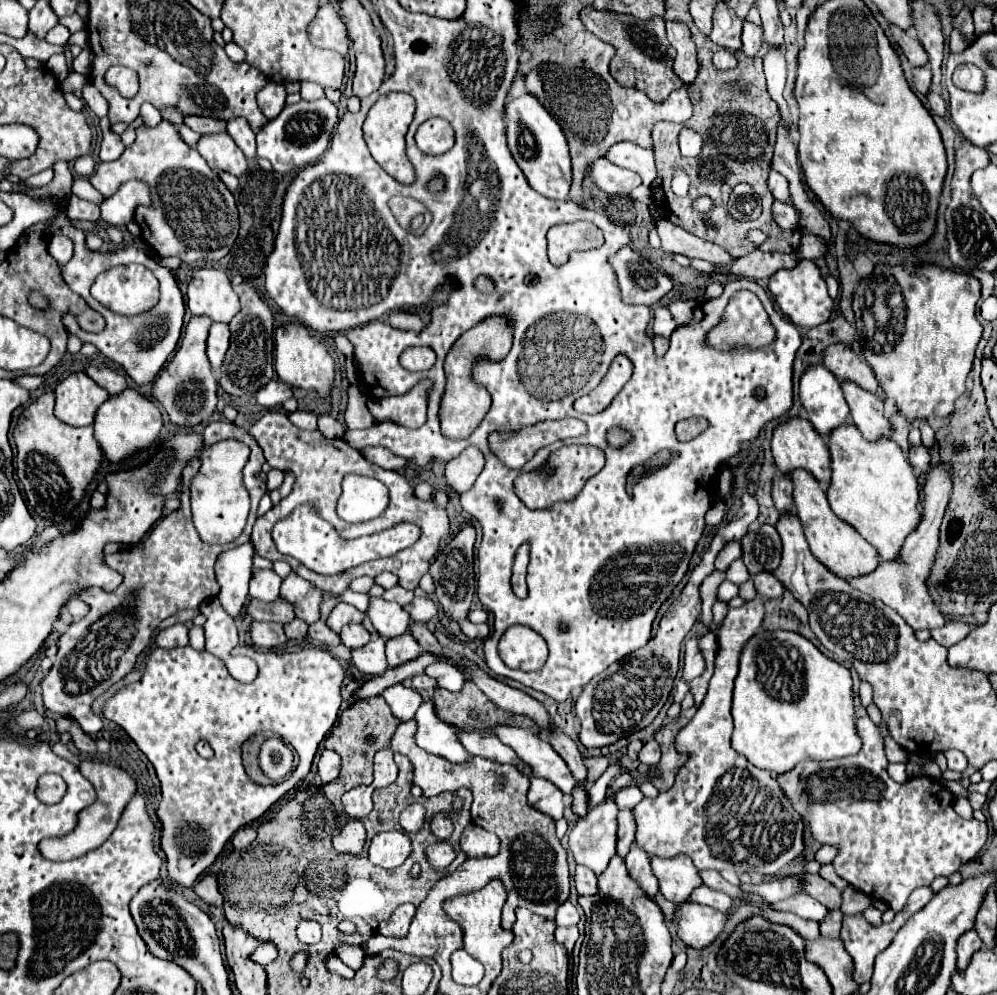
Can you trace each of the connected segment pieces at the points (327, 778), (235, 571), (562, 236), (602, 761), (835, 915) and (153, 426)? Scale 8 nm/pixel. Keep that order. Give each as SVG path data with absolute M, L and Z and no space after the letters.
M323 751L321 759L319 759L319 777L323 783L331 783L333 779L337 779L339 769L341 769L341 759L335 751Z
M243 543L239 547L223 551L215 565L217 581L221 585L219 601L233 619L239 617L249 603L247 589L253 575L253 555L253 545Z
M587 221L555 225L547 233L549 241L549 259L553 265L565 265L569 253L573 251L589 251L603 245L601 231Z
M587 757L587 759L583 759L583 763L585 763L585 767L587 767L587 781L589 783L595 783L603 773L605 773L605 769L607 769L607 757Z
M839 909L827 913L827 917L821 921L821 933L823 935L837 935L839 937L839 929L837 929L837 919L841 919L843 913Z
M135 389L123 391L123 395L113 395L107 403L97 411L95 417L95 439L111 463L123 463L133 455L147 451L163 431L163 415L155 401L145 399Z

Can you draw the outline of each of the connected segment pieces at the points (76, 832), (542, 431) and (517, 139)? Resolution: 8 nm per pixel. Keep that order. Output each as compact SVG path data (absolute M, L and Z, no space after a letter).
M83 761L81 763L81 773L95 785L97 801L91 807L81 811L79 823L69 835L65 835L61 839L45 839L43 843L39 843L39 849L41 849L45 859L69 861L69 859L81 857L87 851L99 847L111 835L111 831L117 825L123 809L127 807L127 803L137 793L137 787L135 787L135 781L131 779L131 775L123 769L119 769L119 767L111 767L111 765L105 765L105 763L97 763L97 761Z
M561 419L551 423L537 423L525 427L517 435L505 439L505 435L493 433L489 437L491 449L507 463L507 467L523 467L541 447L551 445L565 437L581 437L587 433L587 425L579 419Z
M531 95L509 101L505 113L509 117L509 123L507 123L509 149L517 165L525 173L529 185L545 197L565 201L569 195L573 175L571 175L569 147L567 147L567 141L559 123L555 123L555 119L551 119L551 115Z

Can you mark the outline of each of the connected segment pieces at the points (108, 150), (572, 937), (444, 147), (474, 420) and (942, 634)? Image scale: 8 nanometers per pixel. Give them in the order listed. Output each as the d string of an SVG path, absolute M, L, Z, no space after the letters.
M103 117L103 119L101 119L103 141L101 141L101 151L99 151L101 161L115 161L115 159L123 153L123 149L125 149L125 145L121 143L121 137L115 135L115 133L109 129L109 125L111 125L109 119Z
M557 927L557 931L555 931L555 939L567 947L569 955L573 953L573 945L577 941L577 935L579 935L577 927Z
M431 117L419 125L419 129L415 133L415 141L421 151L437 155L437 153L445 153L453 147L455 131L453 131L451 123L447 123L447 119Z
M487 319L481 325L469 329L465 337L459 337L461 341L455 341L451 353L445 359L445 375L447 375L447 391L443 395L441 403L441 429L447 437L467 437L471 435L471 429L477 427L477 423L483 419L483 415L491 407L491 395L483 385L477 385L473 381L473 365L477 359L487 361L501 361L509 349L511 349L511 329L503 323L503 319Z
M947 621L943 627L933 629L931 631L931 637L939 645L943 645L943 647L953 647L961 639L965 639L969 635L969 631L971 631L969 623L963 623L963 621Z

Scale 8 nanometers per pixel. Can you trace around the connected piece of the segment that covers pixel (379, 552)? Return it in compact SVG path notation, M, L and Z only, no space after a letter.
M311 505L295 507L287 517L277 521L273 527L273 541L275 541L277 551L297 559L307 569L319 575L341 575L343 571L349 571L351 567L357 567L361 563L381 559L381 557L391 557L399 553L401 549L407 549L413 543L417 543L419 537L421 537L421 529L417 525L399 523L387 531L347 541L327 521L323 521L323 517Z

